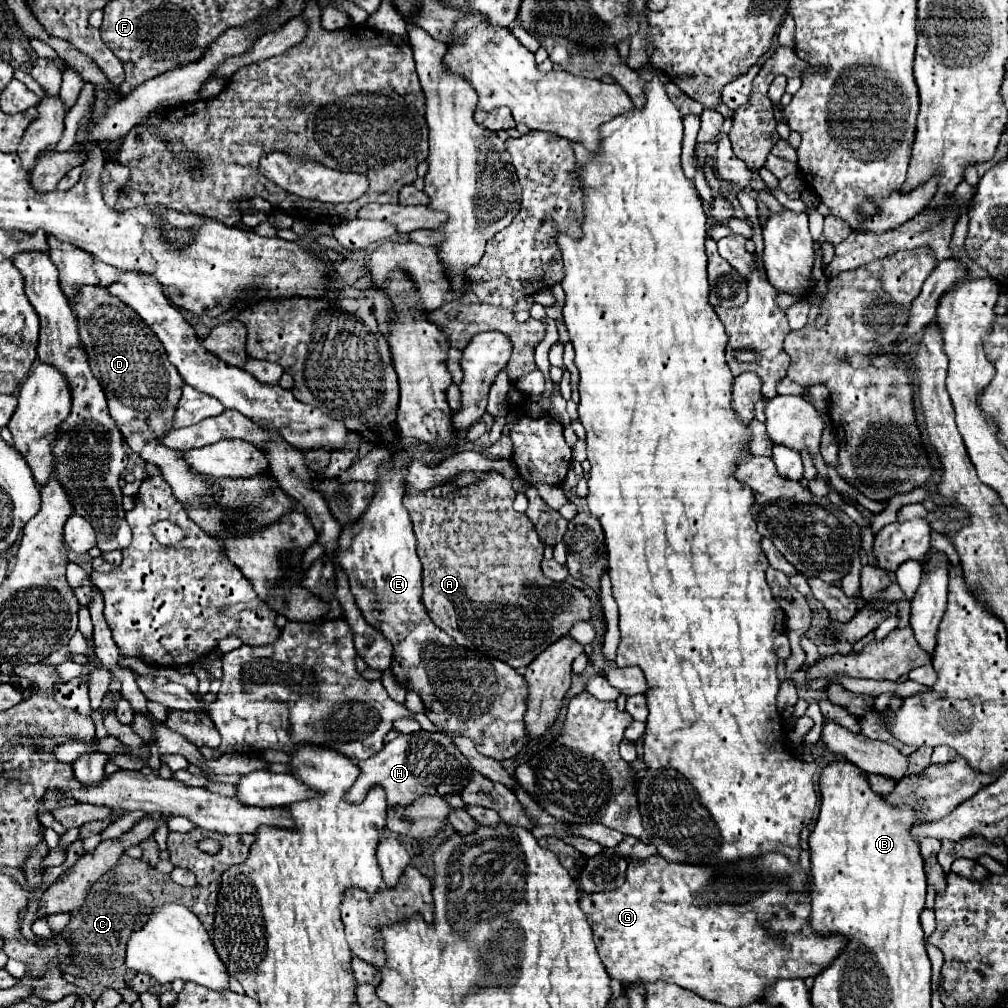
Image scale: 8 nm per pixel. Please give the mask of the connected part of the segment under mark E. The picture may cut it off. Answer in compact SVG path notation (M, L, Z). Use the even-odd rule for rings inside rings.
M394 462L380 468L376 496L372 498L364 516L350 528L340 534L338 540L338 562L342 570L348 574L352 594L356 598L362 616L370 626L380 630L388 642L392 642L392 676L396 682L408 690L414 690L424 706L426 716L434 722L438 732L448 736L468 736L476 744L476 750L494 760L506 760L516 756L522 746L528 742L526 728L524 728L524 712L526 712L526 680L524 676L516 674L514 668L508 664L494 660L494 658L476 658L466 648L458 646L444 630L440 630L424 610L420 602L422 594L422 564L416 554L416 538L412 532L412 522L408 510L402 504L404 498L404 478L406 470L402 468L400 474L394 470Z

